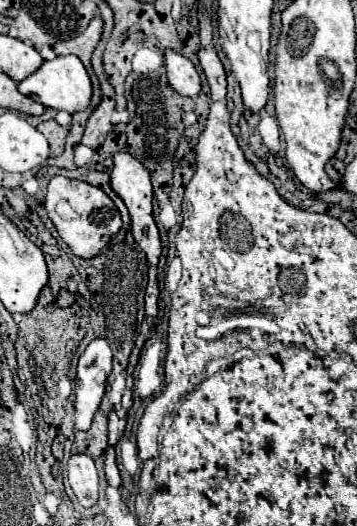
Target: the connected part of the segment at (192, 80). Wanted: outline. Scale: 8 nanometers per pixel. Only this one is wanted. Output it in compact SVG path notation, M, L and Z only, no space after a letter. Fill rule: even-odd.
M166 50L166 72L170 86L188 98L196 98L200 94L200 76L194 64L174 50Z

